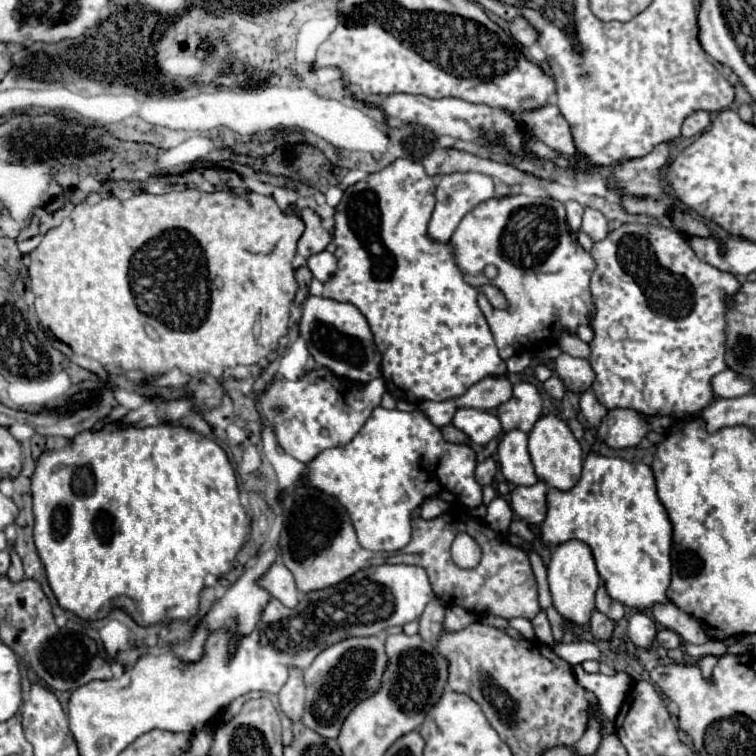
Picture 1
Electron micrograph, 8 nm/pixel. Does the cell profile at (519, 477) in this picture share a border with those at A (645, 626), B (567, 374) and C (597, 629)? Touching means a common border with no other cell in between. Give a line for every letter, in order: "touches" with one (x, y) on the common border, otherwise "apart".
A: apart
B: apart
C: apart

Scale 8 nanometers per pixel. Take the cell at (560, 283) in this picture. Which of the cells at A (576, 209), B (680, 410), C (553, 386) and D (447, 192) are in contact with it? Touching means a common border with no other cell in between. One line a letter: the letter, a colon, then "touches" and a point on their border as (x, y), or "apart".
A: touches (567, 221)
B: touches (589, 285)
C: apart
D: touches (467, 213)

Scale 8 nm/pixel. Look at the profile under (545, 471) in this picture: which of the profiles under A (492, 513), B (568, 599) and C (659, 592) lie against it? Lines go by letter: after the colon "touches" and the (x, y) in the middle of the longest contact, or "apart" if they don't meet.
A: apart
B: apart
C: touches (575, 483)

